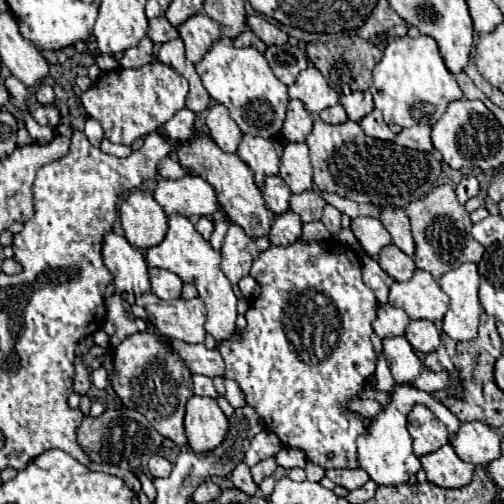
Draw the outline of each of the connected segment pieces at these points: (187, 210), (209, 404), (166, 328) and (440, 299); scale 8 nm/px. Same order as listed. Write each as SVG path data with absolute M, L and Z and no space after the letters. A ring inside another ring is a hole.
M188 175L184 179L160 179L154 199L162 205L166 215L182 217L212 217L218 209L216 193L202 177Z
M192 395L186 403L184 417L186 437L190 439L190 447L196 453L208 453L224 441L228 431L228 419L212 397Z
M148 293L144 297L138 297L136 303L144 307L148 313L152 313L154 327L160 331L160 335L168 339L178 339L190 345L204 343L206 307L200 301L200 297L164 301Z
M416 269L410 281L390 287L390 305L404 309L410 319L442 321L448 303L450 299L440 289L438 281L422 269Z

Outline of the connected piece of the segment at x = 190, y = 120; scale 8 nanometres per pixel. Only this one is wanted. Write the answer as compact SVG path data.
M182 109L166 125L162 125L162 135L166 135L170 141L186 141L194 133L194 121L196 113L192 113L190 109Z

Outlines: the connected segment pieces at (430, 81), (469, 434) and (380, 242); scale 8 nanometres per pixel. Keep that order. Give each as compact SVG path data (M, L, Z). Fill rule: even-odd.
M426 35L416 39L398 37L390 41L384 49L382 61L374 69L374 83L370 91L374 95L376 109L380 109L384 115L384 121L400 127L424 123L434 125L444 115L448 103L464 97L454 75L444 65L436 41Z
M480 421L462 423L452 445L458 457L472 465L488 465L502 455L500 435Z
M374 217L352 219L352 231L370 257L376 257L386 245L392 243L392 237L386 231L386 227L382 225L382 221L374 219Z

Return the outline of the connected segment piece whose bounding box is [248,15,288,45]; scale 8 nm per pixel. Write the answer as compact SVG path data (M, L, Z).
M250 15L248 17L248 27L266 43L266 45L284 45L288 41L288 35L280 31L276 25L268 23L260 15Z

